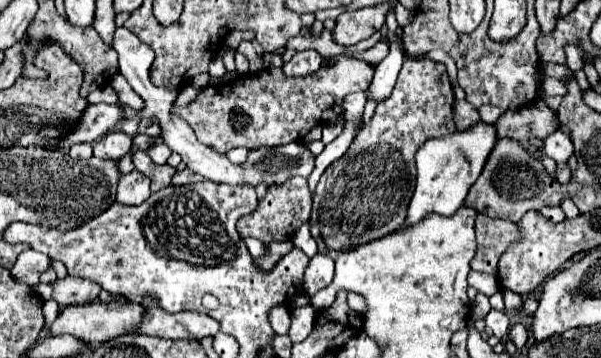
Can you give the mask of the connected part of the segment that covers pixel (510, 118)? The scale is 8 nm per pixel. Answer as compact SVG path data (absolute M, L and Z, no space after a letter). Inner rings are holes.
M536 99L532 105L526 105L518 111L506 111L496 121L496 127L498 137L508 137L520 143L526 143L530 137L544 141L550 131L556 131L556 117L542 99Z

